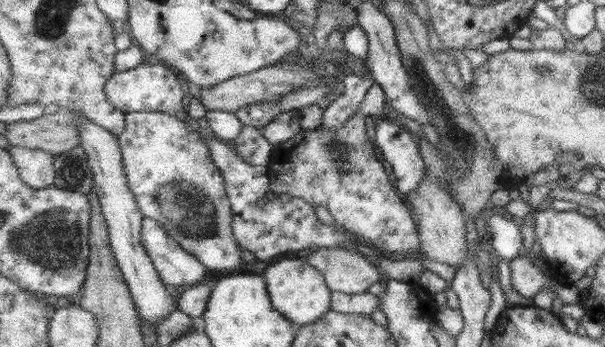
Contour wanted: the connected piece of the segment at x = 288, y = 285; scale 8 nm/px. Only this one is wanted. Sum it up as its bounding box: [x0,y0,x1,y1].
[262,259,332,327]

